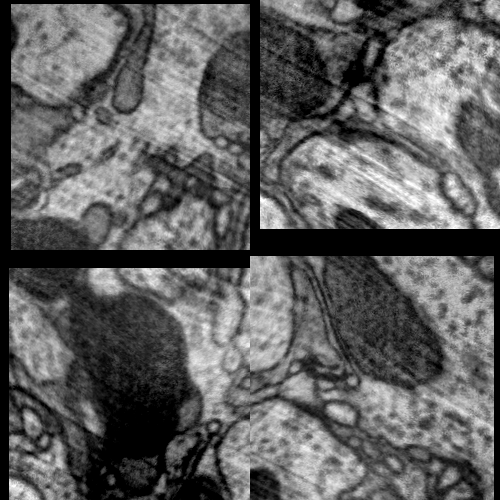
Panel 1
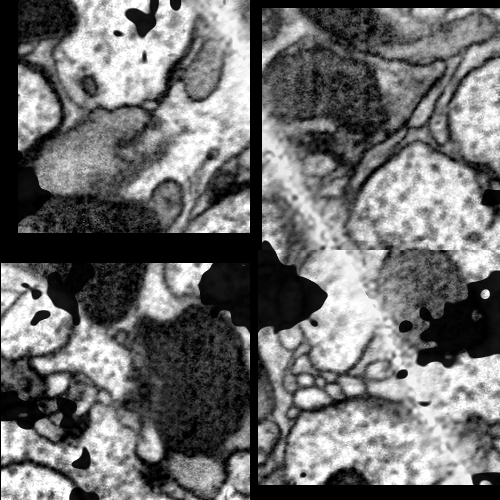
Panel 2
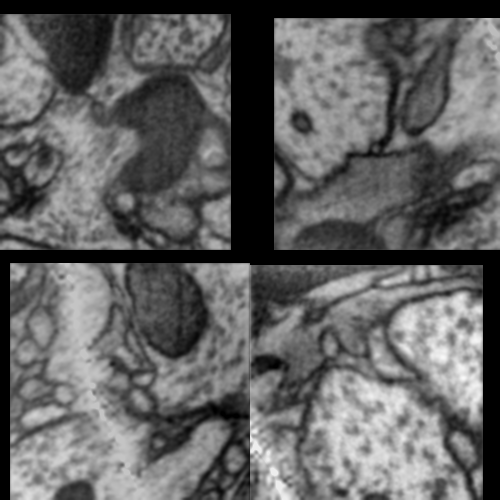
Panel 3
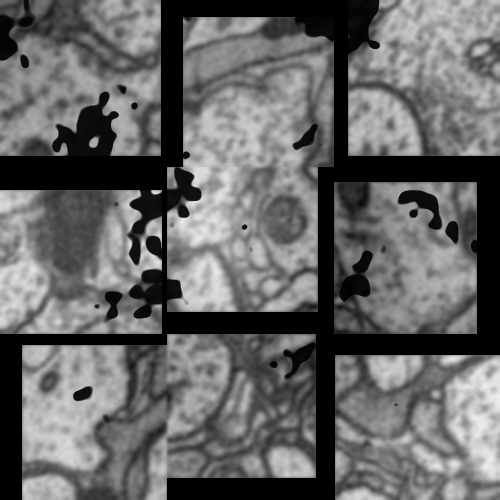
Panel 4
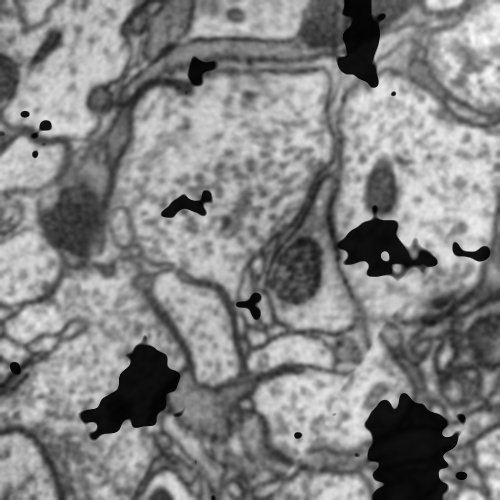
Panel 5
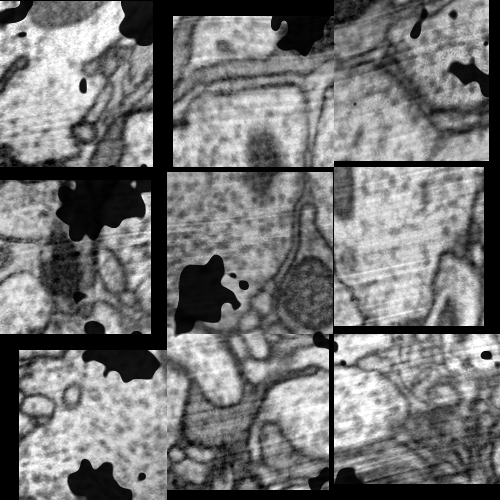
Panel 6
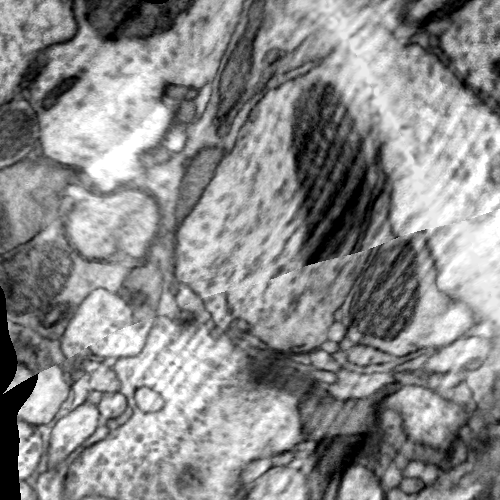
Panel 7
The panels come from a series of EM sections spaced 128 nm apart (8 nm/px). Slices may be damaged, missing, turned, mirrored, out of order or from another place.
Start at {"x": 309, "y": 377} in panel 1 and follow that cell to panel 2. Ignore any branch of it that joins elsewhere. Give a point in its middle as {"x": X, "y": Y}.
{"x": 354, "y": 388}

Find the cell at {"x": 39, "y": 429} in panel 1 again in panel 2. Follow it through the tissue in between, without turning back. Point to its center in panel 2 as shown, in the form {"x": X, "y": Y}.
{"x": 81, "y": 397}

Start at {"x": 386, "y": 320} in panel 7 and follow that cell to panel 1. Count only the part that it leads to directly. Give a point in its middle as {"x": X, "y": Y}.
{"x": 261, "y": 279}

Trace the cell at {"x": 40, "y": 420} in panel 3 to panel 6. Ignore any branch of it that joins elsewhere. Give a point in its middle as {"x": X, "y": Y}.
{"x": 348, "y": 349}

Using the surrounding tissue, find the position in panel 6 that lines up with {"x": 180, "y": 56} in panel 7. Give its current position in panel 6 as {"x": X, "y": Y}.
{"x": 106, "y": 29}

